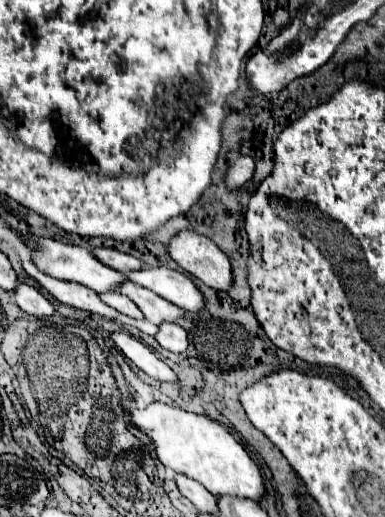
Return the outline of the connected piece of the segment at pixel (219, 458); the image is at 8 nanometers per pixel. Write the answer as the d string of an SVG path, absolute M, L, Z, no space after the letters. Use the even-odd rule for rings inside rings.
M154 401L142 409L132 409L130 421L144 435L148 435L154 445L156 457L164 467L188 475L190 479L196 479L216 495L238 495L254 501L264 495L258 465L248 457L246 449L226 431L226 427L208 419L206 415L188 413L184 409Z

